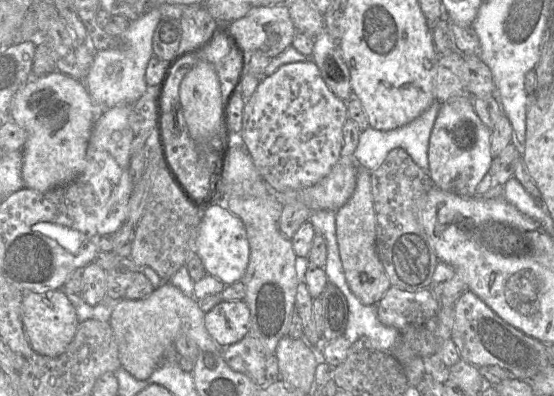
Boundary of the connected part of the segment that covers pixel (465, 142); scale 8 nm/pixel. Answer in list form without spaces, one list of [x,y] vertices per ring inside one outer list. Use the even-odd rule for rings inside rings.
[[[471,96],[451,98],[442,104],[429,142],[429,175],[434,185],[462,197],[477,197],[476,188],[490,171],[491,130],[475,112]]]

